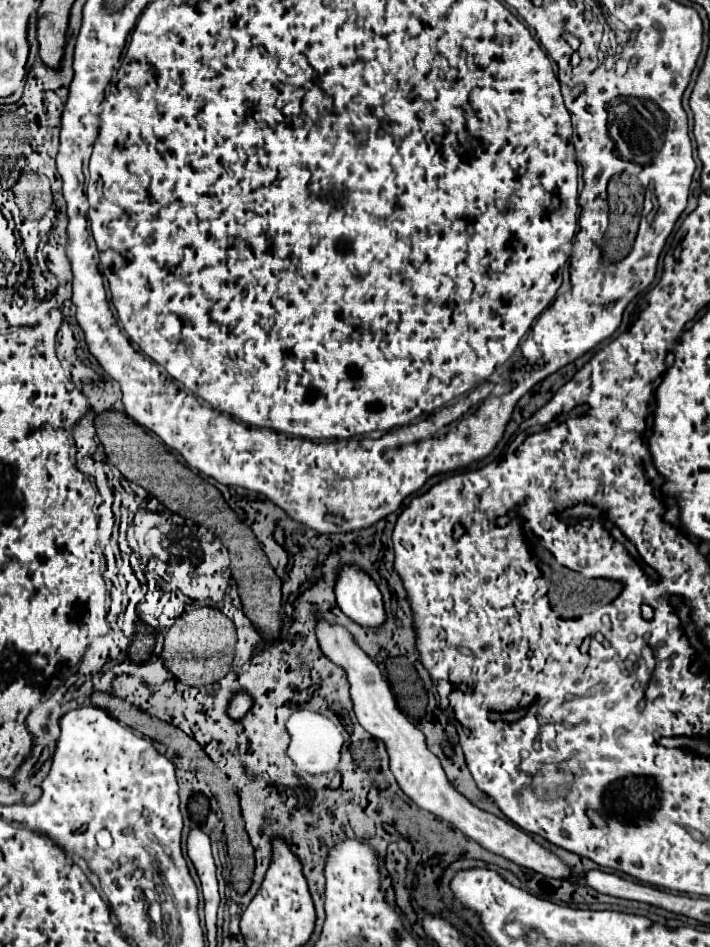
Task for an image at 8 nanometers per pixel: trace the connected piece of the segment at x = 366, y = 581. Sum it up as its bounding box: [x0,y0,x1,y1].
[335,567,387,629]

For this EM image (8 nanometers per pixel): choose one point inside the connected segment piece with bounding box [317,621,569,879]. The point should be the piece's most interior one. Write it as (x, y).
(419, 774)

